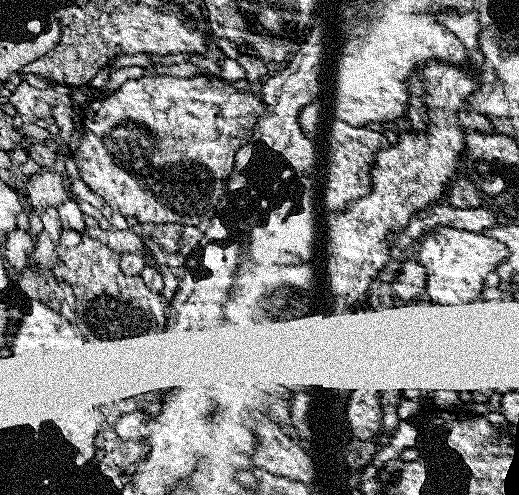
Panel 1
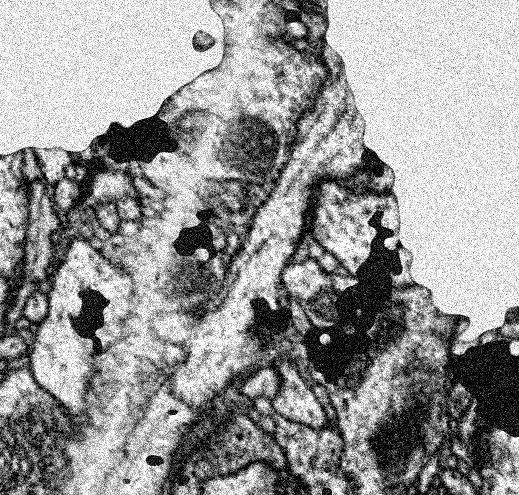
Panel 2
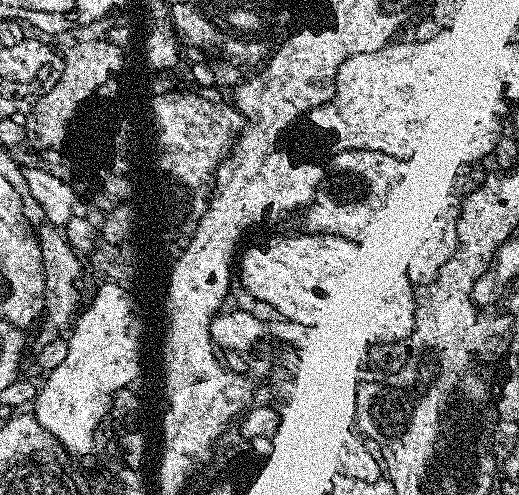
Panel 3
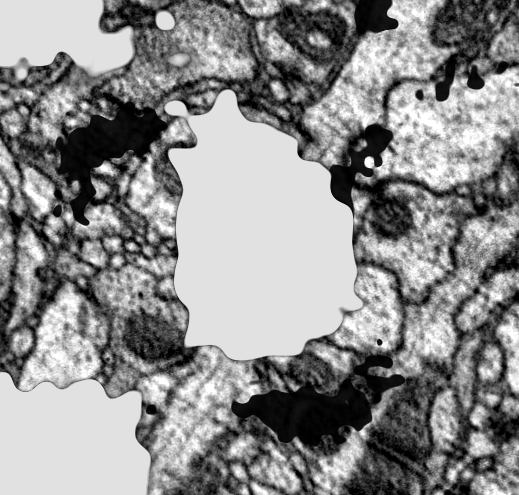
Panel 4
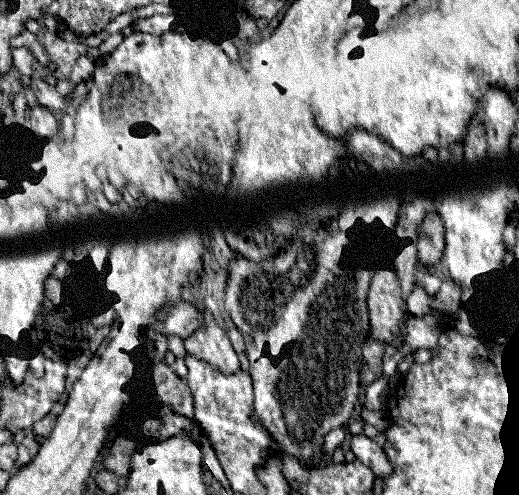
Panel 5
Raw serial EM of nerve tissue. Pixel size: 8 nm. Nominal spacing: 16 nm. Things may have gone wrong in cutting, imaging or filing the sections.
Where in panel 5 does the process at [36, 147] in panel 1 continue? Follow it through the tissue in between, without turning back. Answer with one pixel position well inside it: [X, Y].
[43, 121]

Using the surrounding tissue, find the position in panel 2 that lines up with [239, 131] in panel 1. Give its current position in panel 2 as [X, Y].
[302, 97]

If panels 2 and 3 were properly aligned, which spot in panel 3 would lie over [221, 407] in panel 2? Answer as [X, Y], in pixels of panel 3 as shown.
[218, 452]

